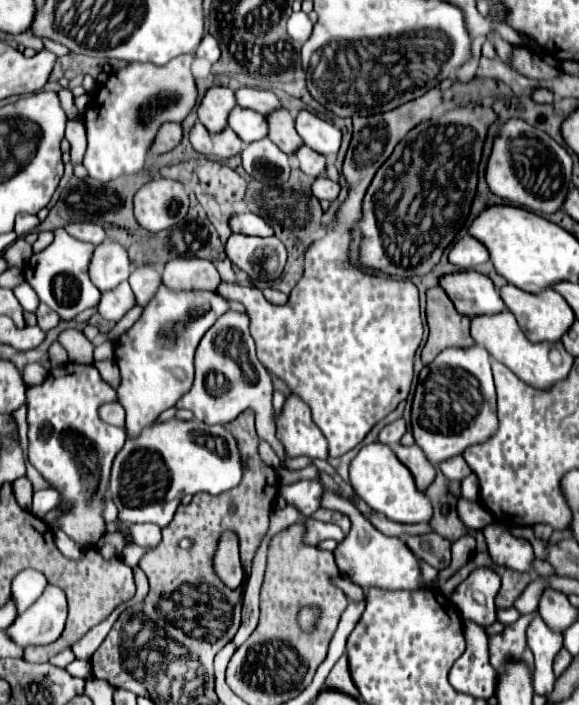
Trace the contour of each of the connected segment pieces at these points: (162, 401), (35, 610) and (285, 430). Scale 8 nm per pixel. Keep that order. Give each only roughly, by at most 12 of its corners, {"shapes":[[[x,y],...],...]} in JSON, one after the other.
{"shapes":[[[160,283],[114,345],[128,437],[192,387],[194,351],[228,309]],[[48,585],[8,627],[18,647],[56,641],[66,623],[66,595]],[[288,397],[276,427],[286,457],[328,459],[308,403]]]}

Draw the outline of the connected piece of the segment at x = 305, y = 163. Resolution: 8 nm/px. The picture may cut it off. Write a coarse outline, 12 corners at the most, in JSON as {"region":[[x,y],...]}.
{"region":[[306,145],[296,151],[300,169],[312,179],[326,173],[326,157]]}

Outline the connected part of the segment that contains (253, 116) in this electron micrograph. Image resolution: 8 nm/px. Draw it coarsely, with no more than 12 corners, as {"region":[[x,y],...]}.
{"region":[[236,107],[230,129],[244,143],[268,135],[266,117]]}

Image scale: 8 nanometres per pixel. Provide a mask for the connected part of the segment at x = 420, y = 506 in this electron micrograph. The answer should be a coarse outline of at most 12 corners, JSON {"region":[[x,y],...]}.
{"region":[[388,445],[360,449],[350,483],[396,523],[434,515]]}

